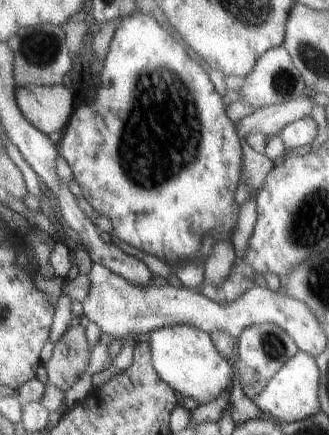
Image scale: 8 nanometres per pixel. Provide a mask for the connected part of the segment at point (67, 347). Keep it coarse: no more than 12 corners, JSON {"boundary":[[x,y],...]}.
{"boundary":[[76,321],[54,344],[47,381],[63,392],[89,369],[91,349]]}

